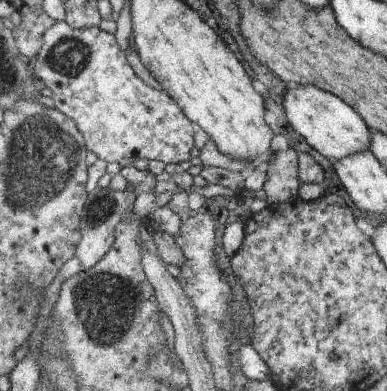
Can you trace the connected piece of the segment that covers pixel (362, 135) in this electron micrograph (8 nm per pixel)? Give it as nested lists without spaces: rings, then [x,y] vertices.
[[[299,83],[287,85],[282,104],[285,108],[285,115],[291,127],[307,143],[325,155],[327,159],[335,161],[345,159],[353,153],[361,153],[369,149],[371,141],[371,130],[361,119],[361,116],[345,101],[339,99],[333,93],[319,89],[315,85],[299,85]]]

